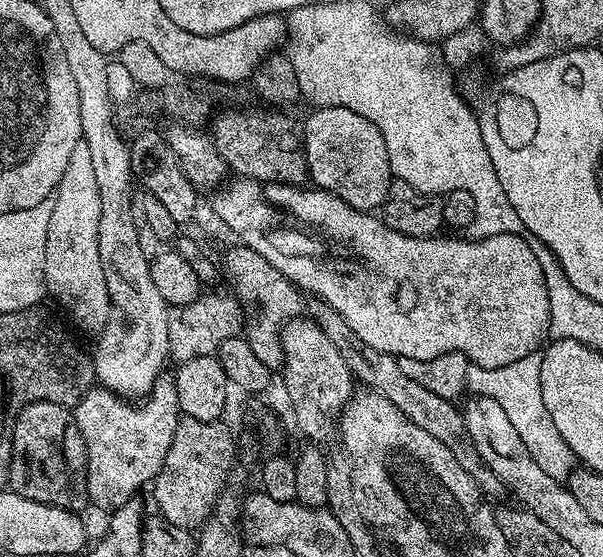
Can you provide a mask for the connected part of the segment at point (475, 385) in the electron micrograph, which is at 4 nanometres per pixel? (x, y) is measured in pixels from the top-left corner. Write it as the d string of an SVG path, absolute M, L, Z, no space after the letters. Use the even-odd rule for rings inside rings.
M541 352L528 355L524 359L516 359L516 363L508 363L508 367L485 369L479 365L468 367L467 390L471 394L488 399L496 399L500 407L504 407L504 415L512 419L512 427L520 431L520 439L524 439L524 447L540 463L540 471L548 471L556 480L565 482L575 472L576 458L574 452L556 431L556 423L552 423L552 415L548 415L548 407L544 407L544 395L540 395L540 363Z

